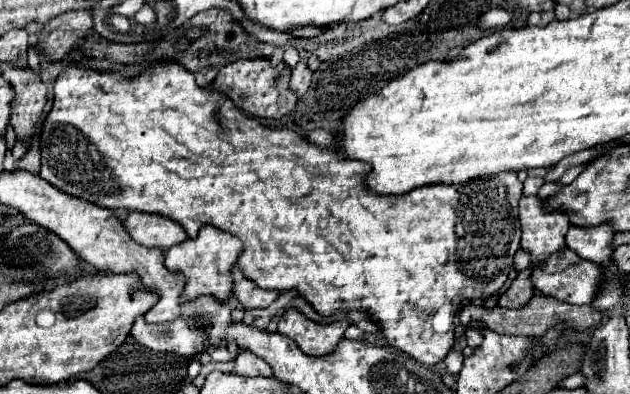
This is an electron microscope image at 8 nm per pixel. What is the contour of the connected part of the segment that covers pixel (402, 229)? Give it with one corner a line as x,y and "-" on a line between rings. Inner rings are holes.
158,63
136,79
122,79
118,73
98,73
80,65
68,65
62,71
62,75
56,79
54,105
46,121
42,123
40,143
42,143
40,177
52,183
54,187
58,187
60,191
108,209
144,211
144,213
158,213
170,217
176,223
180,223
192,239
198,235
200,227
204,225
212,225
222,231
228,231
238,239
242,239
246,249
240,255
238,265
242,273
258,287
276,289
276,291
296,289
298,295
304,297
322,317
330,317
340,311
346,313
364,311
378,325
384,339
392,347
408,353
410,357
426,365
442,363
454,345
455,325
452,305
460,307
468,299
488,299
490,295
500,291
500,287
506,283
508,273
512,269
512,259
520,249
518,201
522,195
522,181
516,177
514,171
502,171
498,175
478,177
458,187
418,187
418,191
410,191
408,195
398,195
398,197
376,195
366,187
366,175
372,171
372,165
350,157
342,157
332,147
312,145
306,137
298,135
296,131
262,127
256,119
250,119
242,111
238,111
238,107
224,95
198,87
194,75
188,73
180,63
-
216,111
220,111
222,121
216,121

